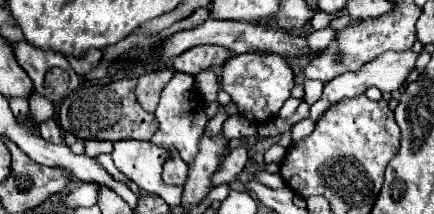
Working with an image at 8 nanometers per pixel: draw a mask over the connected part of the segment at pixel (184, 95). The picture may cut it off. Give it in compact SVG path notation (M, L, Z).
M176 72L174 78L166 84L166 88L162 90L162 98L160 104L154 112L154 116L160 122L158 132L152 136L152 142L160 148L176 148L178 154L182 156L182 160L186 164L190 164L194 160L194 156L198 154L198 142L200 136L206 128L206 114L204 114L204 100L200 98L200 94L194 88L194 78L190 74L184 72Z

